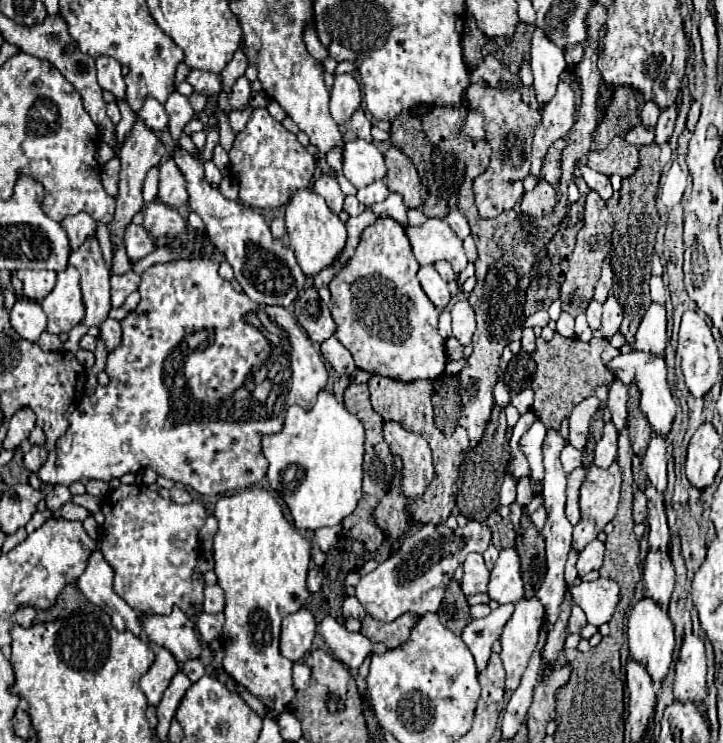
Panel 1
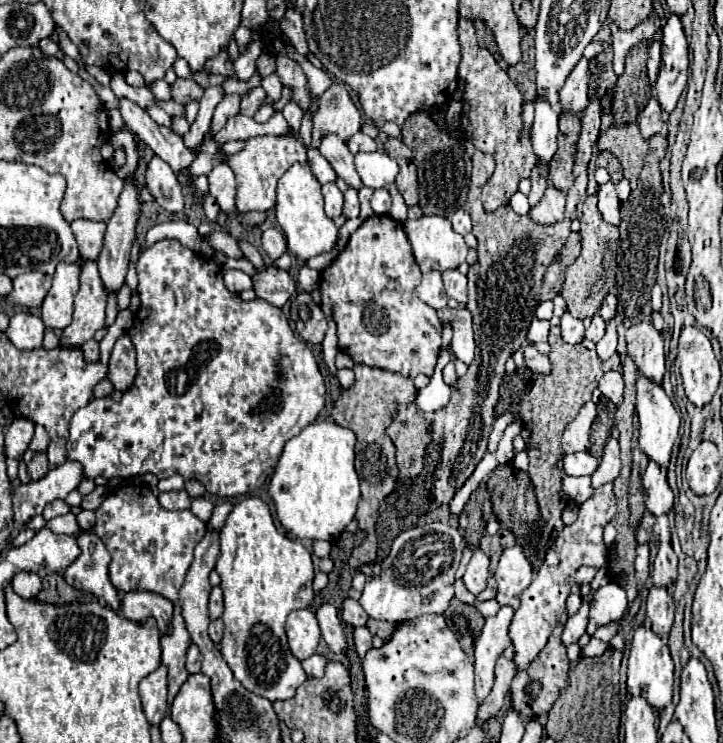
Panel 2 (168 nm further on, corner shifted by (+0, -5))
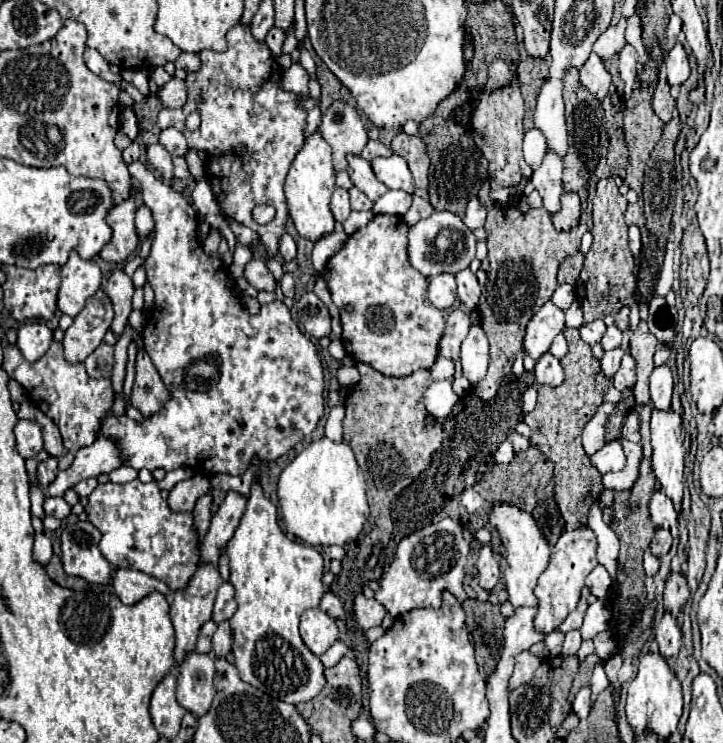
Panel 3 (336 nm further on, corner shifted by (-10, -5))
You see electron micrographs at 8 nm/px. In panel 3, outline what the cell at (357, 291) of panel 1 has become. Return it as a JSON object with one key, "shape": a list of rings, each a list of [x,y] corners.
{"shape":[[[378,214],[364,228],[348,236],[344,246],[328,260],[324,280],[342,318],[342,344],[346,352],[364,364],[370,364],[384,376],[402,378],[416,370],[428,370],[436,362],[438,342],[444,332],[442,312],[428,300],[426,278],[414,270],[406,256],[408,224],[402,216]]]}

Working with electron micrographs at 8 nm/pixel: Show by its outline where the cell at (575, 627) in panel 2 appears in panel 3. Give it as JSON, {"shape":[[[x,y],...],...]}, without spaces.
{"shape":[[[572,630],[566,634],[564,638],[564,646],[562,646],[562,656],[574,656],[578,652],[582,644],[582,638],[580,638],[580,632],[578,630]]]}

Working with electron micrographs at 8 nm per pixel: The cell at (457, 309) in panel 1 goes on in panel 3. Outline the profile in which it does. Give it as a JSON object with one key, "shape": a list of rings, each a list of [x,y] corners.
{"shape":[[[472,312],[474,316],[474,326],[470,328],[466,340],[462,342],[462,352],[460,352],[460,362],[462,362],[462,374],[470,380],[470,384],[476,384],[486,376],[488,368],[488,340],[486,334],[480,328],[480,318],[478,312]]]}

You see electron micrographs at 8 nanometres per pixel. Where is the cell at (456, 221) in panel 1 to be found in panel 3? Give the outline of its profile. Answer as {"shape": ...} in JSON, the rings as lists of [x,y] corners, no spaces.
{"shape":[[[472,198],[468,202],[466,214],[464,214],[464,224],[470,230],[476,230],[476,228],[482,228],[484,222],[486,222],[486,206],[478,198]]]}

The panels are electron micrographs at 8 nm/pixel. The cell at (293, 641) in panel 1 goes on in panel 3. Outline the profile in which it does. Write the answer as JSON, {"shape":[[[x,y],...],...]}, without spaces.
{"shape":[[[314,608],[302,614],[300,634],[304,644],[316,656],[322,656],[338,640],[338,626],[336,626],[336,620],[326,616],[326,612],[322,612],[320,608]]]}

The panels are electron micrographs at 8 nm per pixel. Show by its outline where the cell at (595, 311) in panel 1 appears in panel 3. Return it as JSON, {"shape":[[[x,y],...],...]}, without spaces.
{"shape":[[[608,326],[604,338],[602,338],[602,348],[604,350],[614,350],[614,348],[620,348],[622,346],[622,332],[616,328],[616,326]]]}

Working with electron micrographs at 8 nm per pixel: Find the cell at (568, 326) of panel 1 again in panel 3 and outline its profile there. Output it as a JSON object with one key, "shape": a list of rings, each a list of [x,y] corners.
{"shape":[[[594,320],[594,322],[584,324],[584,326],[580,328],[580,338],[582,338],[588,346],[594,346],[594,344],[598,344],[598,342],[602,340],[604,332],[606,332],[604,320]]]}

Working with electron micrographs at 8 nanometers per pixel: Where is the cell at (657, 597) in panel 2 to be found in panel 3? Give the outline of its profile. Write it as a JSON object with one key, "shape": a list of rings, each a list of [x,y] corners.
{"shape":[[[668,612],[664,614],[660,624],[654,628],[654,634],[656,634],[656,644],[658,644],[662,658],[670,660],[670,658],[678,656],[678,650],[682,644],[682,632],[676,626],[676,620],[672,618],[672,614],[668,614]]]}

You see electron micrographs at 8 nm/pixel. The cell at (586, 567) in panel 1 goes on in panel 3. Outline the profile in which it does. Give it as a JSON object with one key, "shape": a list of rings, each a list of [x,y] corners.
{"shape":[[[596,566],[588,578],[586,578],[586,586],[590,588],[590,592],[596,596],[596,598],[606,598],[612,590],[612,580],[610,580],[610,574],[604,566]]]}

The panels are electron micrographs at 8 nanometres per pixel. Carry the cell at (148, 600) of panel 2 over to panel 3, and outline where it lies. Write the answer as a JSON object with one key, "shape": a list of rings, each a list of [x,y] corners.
{"shape":[[[114,568],[112,572],[112,588],[114,594],[124,602],[124,604],[136,604],[150,592],[162,592],[168,594],[168,586],[144,572],[138,572],[134,568]]]}

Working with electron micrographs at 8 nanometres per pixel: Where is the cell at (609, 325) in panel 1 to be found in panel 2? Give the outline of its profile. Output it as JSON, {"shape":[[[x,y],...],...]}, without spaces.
{"shape":[[[612,318],[612,320],[606,324],[606,334],[604,334],[604,338],[596,344],[596,352],[598,352],[598,356],[600,356],[602,360],[608,360],[610,356],[616,354],[616,344],[618,344],[616,326],[618,326],[618,322],[616,322],[616,318]]]}

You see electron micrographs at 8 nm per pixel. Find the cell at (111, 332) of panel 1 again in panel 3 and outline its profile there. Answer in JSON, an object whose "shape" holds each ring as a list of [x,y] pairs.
{"shape":[[[140,350],[136,356],[136,380],[132,388],[132,406],[142,412],[142,416],[152,416],[170,400],[170,392],[162,382],[158,370],[154,368],[150,356]]]}

